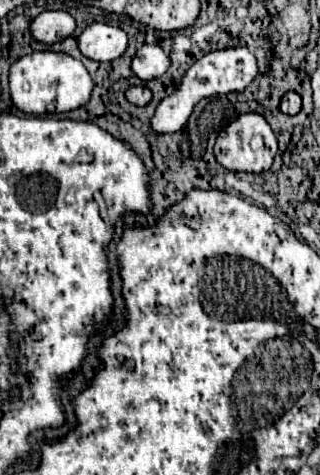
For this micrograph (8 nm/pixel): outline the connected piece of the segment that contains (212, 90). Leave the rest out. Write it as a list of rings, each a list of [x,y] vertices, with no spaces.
[[[245,47],[207,53],[205,57],[195,61],[193,67],[189,67],[189,71],[183,75],[181,83],[177,85],[175,93],[167,95],[159,103],[157,113],[153,117],[153,131],[157,131],[157,133],[175,133],[175,131],[183,129],[187,119],[189,119],[189,115],[193,113],[193,107],[201,99],[223,95],[223,93],[231,93],[231,91],[243,91],[253,81],[255,75],[257,75],[255,57]]]

